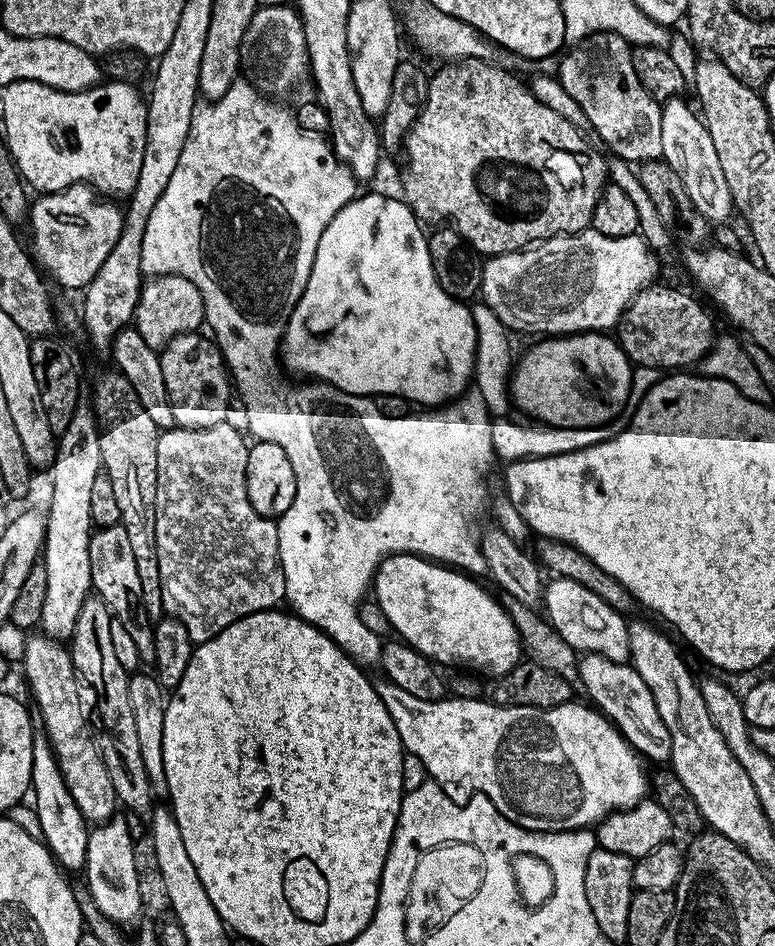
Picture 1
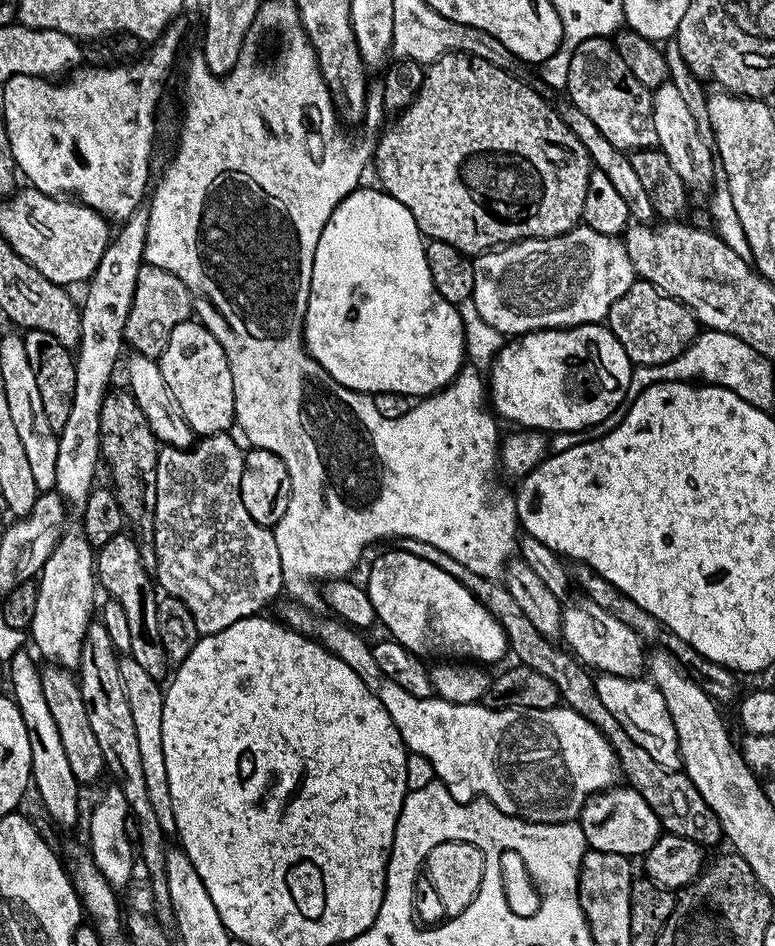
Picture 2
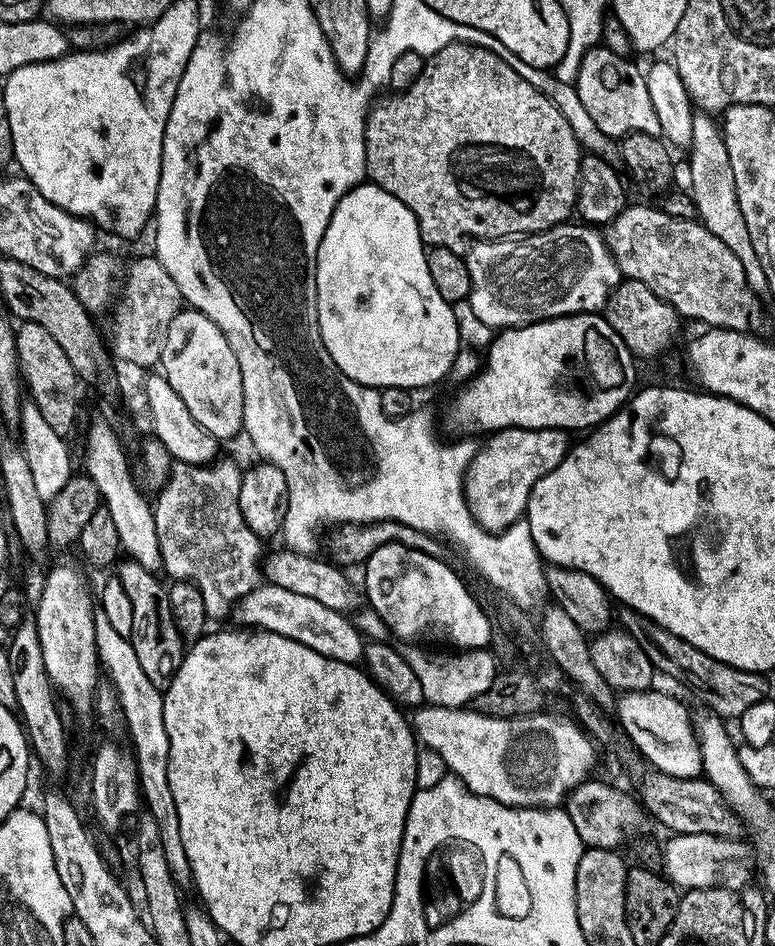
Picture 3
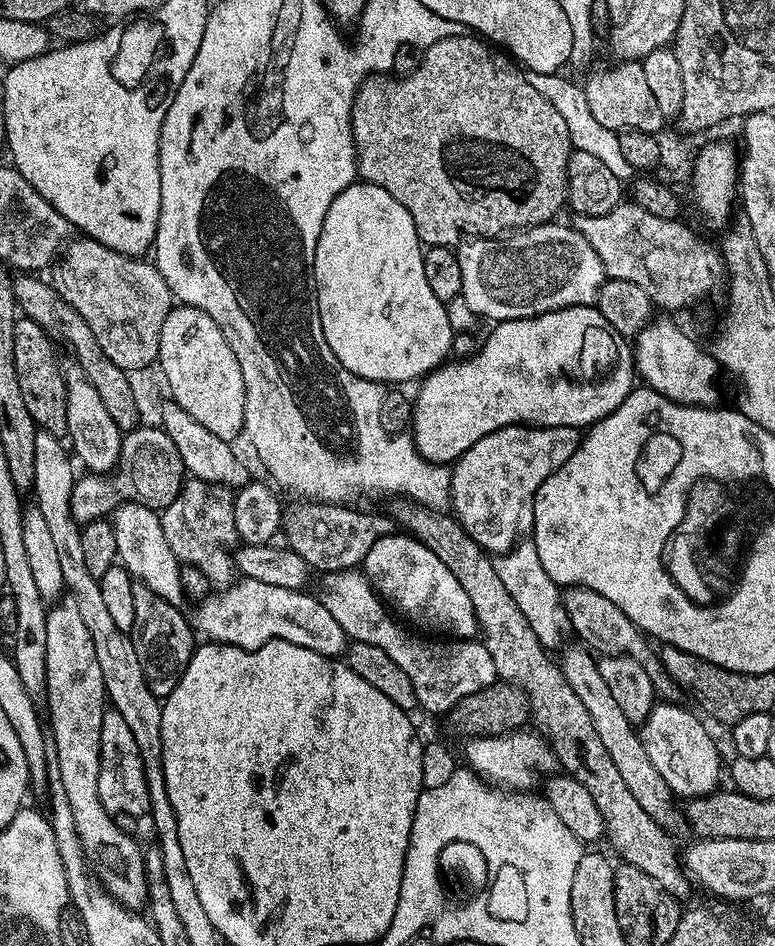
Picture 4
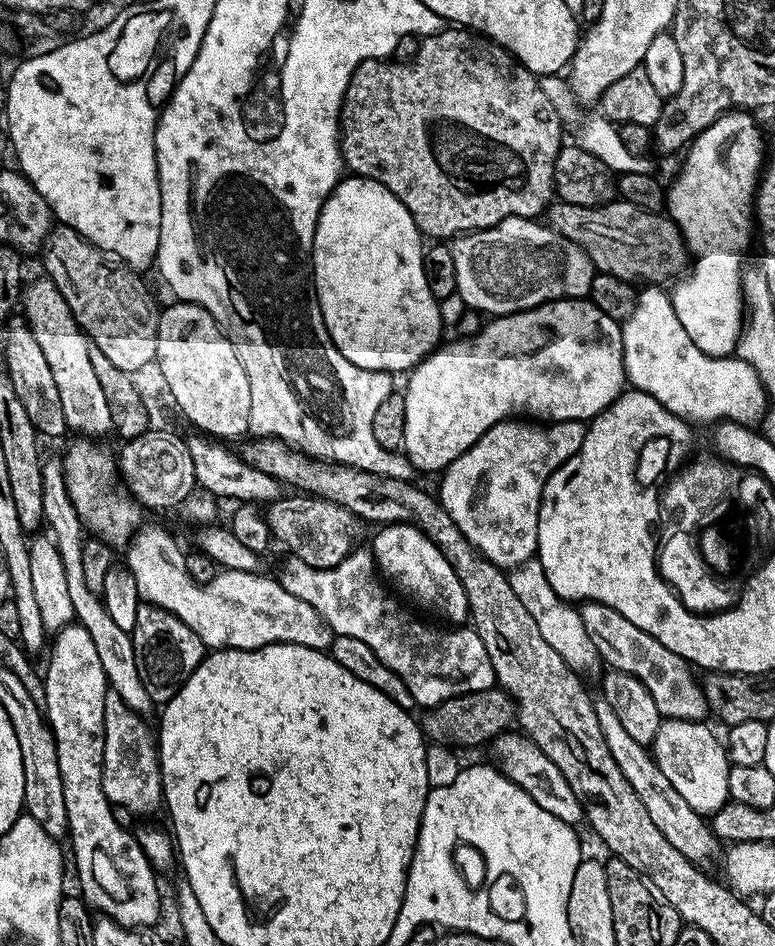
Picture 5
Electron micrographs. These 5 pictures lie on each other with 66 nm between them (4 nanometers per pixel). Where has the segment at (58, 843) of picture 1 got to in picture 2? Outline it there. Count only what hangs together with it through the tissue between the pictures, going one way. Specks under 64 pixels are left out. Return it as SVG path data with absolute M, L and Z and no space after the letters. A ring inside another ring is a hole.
M21 650L14 654L12 660L7 661L8 680L12 683L10 695L15 700L18 710L22 714L22 722L26 725L26 738L30 738L30 762L32 763L31 787L36 788L40 795L40 804L48 811L48 816L56 824L72 824L80 816L80 791L82 785L77 780L74 770L70 770L70 761L66 758L66 750L62 747L62 737L58 734L58 726L50 715L50 706L46 706L46 694L42 694L41 665L36 664L37 657L31 651Z

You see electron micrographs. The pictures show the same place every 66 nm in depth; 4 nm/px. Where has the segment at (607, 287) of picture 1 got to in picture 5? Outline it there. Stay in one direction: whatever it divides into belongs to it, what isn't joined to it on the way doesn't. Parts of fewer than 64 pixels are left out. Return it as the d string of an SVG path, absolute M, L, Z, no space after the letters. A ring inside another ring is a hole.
M511 216L492 228L480 228L477 232L455 237L450 247L454 254L456 295L464 300L469 309L489 312L487 315L492 318L530 310L551 300L578 300L587 297L591 290L594 269L586 250L536 218Z

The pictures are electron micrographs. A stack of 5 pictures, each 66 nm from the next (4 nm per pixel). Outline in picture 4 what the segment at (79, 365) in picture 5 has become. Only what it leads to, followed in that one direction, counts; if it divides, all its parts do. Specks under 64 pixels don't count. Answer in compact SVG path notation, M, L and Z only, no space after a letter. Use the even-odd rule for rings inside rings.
M75 362L69 364L69 368L67 365L63 369L63 373L66 386L66 426L68 427L66 436L70 441L71 451L79 463L81 460L88 467L85 469L89 473L111 473L117 462L120 461L122 430L114 422L114 418L110 418L110 413L106 411L106 405L101 401L98 390L94 390L94 386L90 386L90 382L79 364Z

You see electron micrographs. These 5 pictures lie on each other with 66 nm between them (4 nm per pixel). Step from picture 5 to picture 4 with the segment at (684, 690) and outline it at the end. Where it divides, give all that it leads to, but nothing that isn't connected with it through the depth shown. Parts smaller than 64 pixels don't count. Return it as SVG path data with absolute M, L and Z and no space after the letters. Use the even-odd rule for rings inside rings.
M568 586L563 589L562 599L571 631L576 631L585 640L583 643L593 653L633 656L644 667L646 674L650 674L650 682L661 697L675 697L672 695L677 694L678 688L668 676L668 671L662 666L659 655L654 648L652 652L651 646L648 645L651 644L649 637L645 636L634 622L630 622L630 618L626 618L626 614L622 614L622 610L618 610L618 606L614 606L614 602L610 602L610 598L602 598L602 594L598 594L598 590Z

